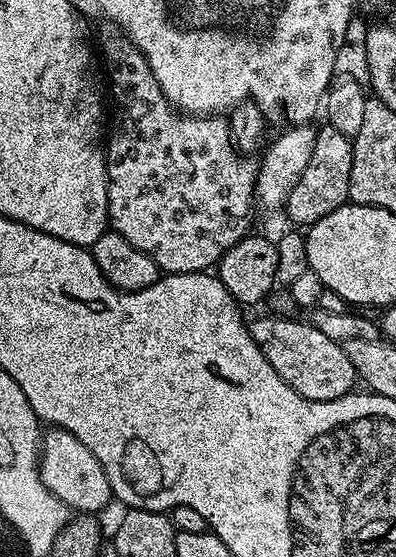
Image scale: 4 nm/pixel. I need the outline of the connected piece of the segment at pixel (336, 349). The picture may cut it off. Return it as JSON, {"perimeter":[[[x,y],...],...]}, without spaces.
{"perimeter":[[[266,313],[260,319],[250,320],[251,336],[253,341],[257,341],[257,349],[265,353],[265,361],[277,369],[277,377],[285,381],[293,388],[302,399],[312,399],[313,401],[333,401],[337,397],[345,397],[352,394],[354,383],[357,383],[357,372],[353,361],[345,353],[343,344],[325,337],[321,329],[317,329],[310,321],[303,323],[296,317],[284,317],[274,313]]]}

